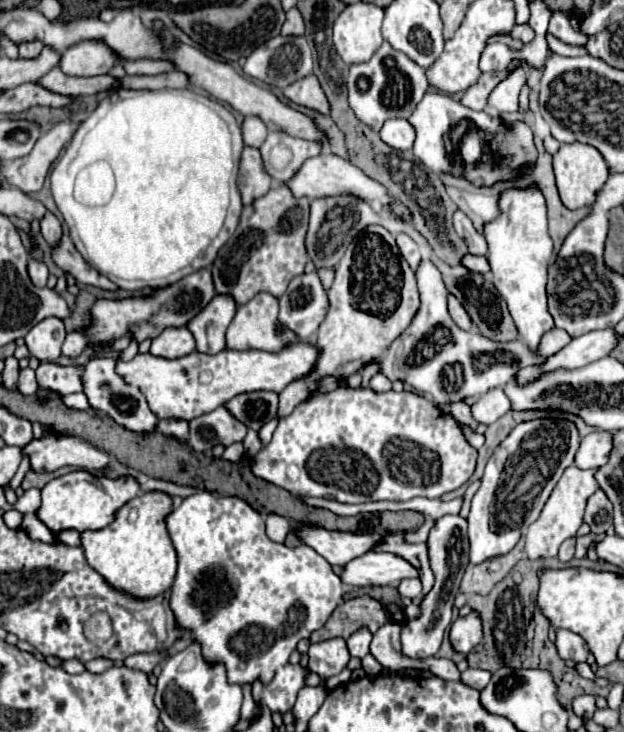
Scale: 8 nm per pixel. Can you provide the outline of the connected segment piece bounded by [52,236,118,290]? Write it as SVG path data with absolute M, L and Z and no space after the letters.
M62 236L58 246L52 246L52 260L54 260L56 266L60 266L64 272L70 272L82 284L90 284L90 286L98 286L98 288L106 288L106 290L116 290L118 288L106 276L98 274L80 256L80 252L74 248L74 244L72 244L72 240L68 236Z

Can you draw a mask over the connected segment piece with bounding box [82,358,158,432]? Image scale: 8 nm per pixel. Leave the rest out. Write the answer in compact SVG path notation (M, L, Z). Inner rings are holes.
M90 358L84 364L84 372L82 372L82 392L86 394L90 406L94 410L102 410L106 412L112 420L116 420L120 426L134 430L134 432L146 432L146 430L154 430L158 426L158 418L156 414L148 408L146 398L142 398L140 390L134 390L134 386L130 386L116 370L114 370L114 362L116 358Z

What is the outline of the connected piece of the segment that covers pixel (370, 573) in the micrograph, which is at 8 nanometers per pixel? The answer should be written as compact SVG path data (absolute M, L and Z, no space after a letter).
M370 552L342 566L342 584L346 586L398 586L404 578L416 578L418 572L406 560L388 552Z

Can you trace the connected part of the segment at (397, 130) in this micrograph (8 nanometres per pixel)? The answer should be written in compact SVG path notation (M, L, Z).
M390 118L390 122L384 122L380 138L394 150L410 150L414 144L414 128L404 118Z

